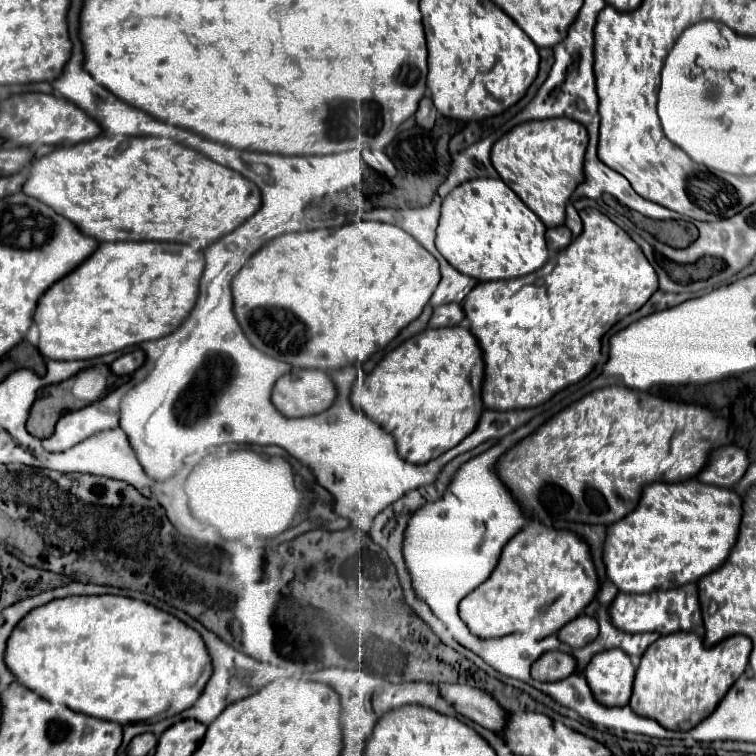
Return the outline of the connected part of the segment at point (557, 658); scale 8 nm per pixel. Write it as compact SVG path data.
M549 651L535 661L535 665L531 667L531 675L537 681L561 681L571 673L575 673L575 669L577 661L573 655L561 651Z

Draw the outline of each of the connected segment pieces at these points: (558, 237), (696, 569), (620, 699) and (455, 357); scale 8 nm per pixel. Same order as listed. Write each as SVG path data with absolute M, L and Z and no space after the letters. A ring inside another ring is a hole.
M565 225L547 229L547 245L549 245L549 251L551 251L553 255L559 253L561 249L565 249L571 241L573 241L573 235L571 235L571 231L569 231Z
M697 479L647 485L635 513L629 513L627 517L623 517L623 521L609 525L603 551L607 575L619 587L619 591L627 593L665 591L671 587L693 583L727 561L731 549L737 543L741 517L743 517L743 499L733 489L707 485Z
M607 649L603 653L597 653L587 665L585 675L599 703L607 707L629 703L635 667L623 649Z
M465 325L425 329L387 353L365 379L359 379L351 401L395 437L405 461L423 465L475 431L483 413L483 373L483 351Z

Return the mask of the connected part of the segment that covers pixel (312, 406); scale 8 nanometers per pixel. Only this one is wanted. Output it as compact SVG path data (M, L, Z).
M291 369L273 387L273 403L287 417L307 417L329 409L337 387L329 373L317 369Z

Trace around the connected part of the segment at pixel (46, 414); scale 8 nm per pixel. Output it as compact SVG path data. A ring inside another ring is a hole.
M67 379L63 383L57 383L39 391L27 421L27 431L31 435L39 439L51 437L59 417L65 415L67 411L77 409L75 397L71 395L71 387L73 387L73 379Z

